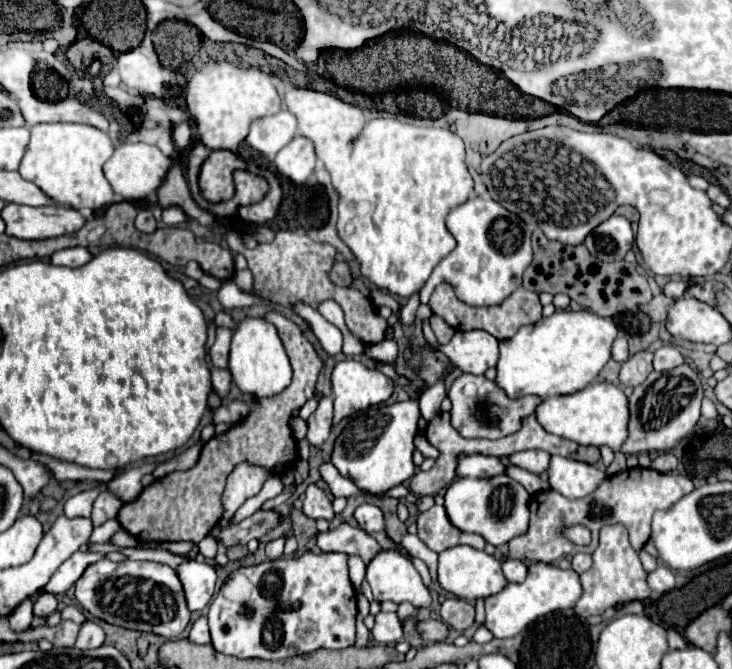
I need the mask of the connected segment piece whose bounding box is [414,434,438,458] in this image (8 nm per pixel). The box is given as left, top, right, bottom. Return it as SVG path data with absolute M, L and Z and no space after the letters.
M418 434L418 436L414 438L414 446L416 446L424 456L430 456L430 458L436 458L436 456L438 456L438 450L432 448L432 446L426 442L426 438L424 438L422 434Z

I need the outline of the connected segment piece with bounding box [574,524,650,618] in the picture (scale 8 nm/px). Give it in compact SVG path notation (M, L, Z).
M612 524L612 526L602 528L600 546L592 554L592 558L594 558L592 568L588 572L580 574L584 594L574 608L578 616L588 618L592 614L602 614L610 606L620 606L620 604L626 604L632 600L642 602L642 600L650 598L650 588L646 584L646 572L640 564L638 552L634 548L630 548L626 528L622 528L622 524Z

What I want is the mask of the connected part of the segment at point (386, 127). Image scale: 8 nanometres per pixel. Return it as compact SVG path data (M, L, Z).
M306 88L288 90L284 104L298 118L298 134L314 142L316 154L312 174L304 184L297 185L317 185L323 188L326 196L336 196L338 236L360 262L362 276L394 296L410 298L426 284L436 264L454 250L454 238L446 228L446 216L468 200L474 186L464 162L464 142L444 128L412 126L406 122L408 116L405 114L354 108L336 96Z

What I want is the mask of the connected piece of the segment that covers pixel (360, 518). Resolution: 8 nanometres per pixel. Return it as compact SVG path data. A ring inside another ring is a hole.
M360 504L356 510L354 510L354 520L358 522L358 526L362 530L366 530L368 534L372 532L382 532L384 530L384 516L380 512L378 506L374 504Z

